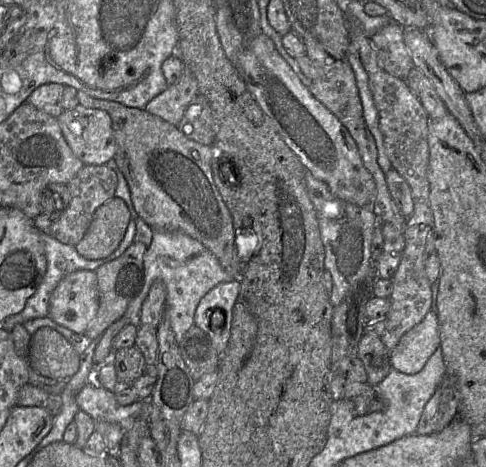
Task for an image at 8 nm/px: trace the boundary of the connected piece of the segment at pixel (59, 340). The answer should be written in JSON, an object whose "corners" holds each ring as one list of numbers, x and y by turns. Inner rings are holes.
{"corners":[[42,327,32,336,28,360,39,374,68,380,80,369,81,357,58,331]]}

